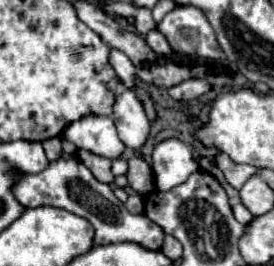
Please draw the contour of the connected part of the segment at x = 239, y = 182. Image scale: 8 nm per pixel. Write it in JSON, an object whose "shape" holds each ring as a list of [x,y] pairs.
{"shape":[[[218,154],[218,156],[216,156],[216,164],[218,164],[218,168],[224,172],[226,182],[228,182],[232,188],[236,188],[236,190],[240,190],[240,188],[244,186],[244,182],[258,172],[254,166],[234,164],[226,154]]]}

